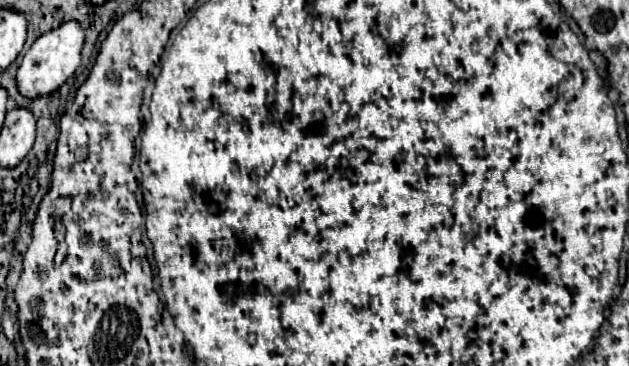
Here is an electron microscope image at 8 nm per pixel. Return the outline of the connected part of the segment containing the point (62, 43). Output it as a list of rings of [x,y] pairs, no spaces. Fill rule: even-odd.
[[[68,21],[58,29],[52,29],[42,37],[38,37],[18,67],[18,73],[16,73],[18,91],[28,99],[44,97],[56,91],[60,85],[66,83],[68,77],[74,75],[76,67],[80,65],[82,43],[84,43],[84,35],[82,35],[82,25],[78,21]]]

